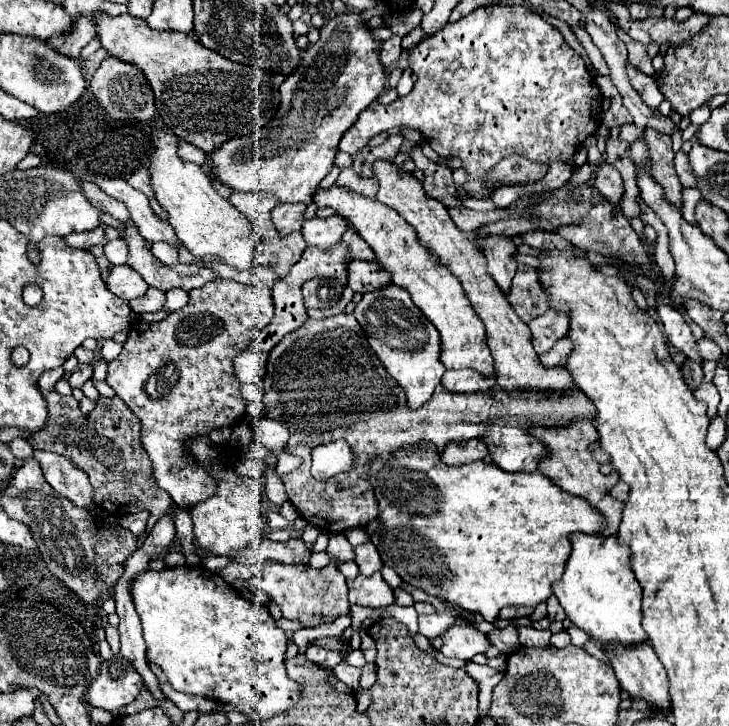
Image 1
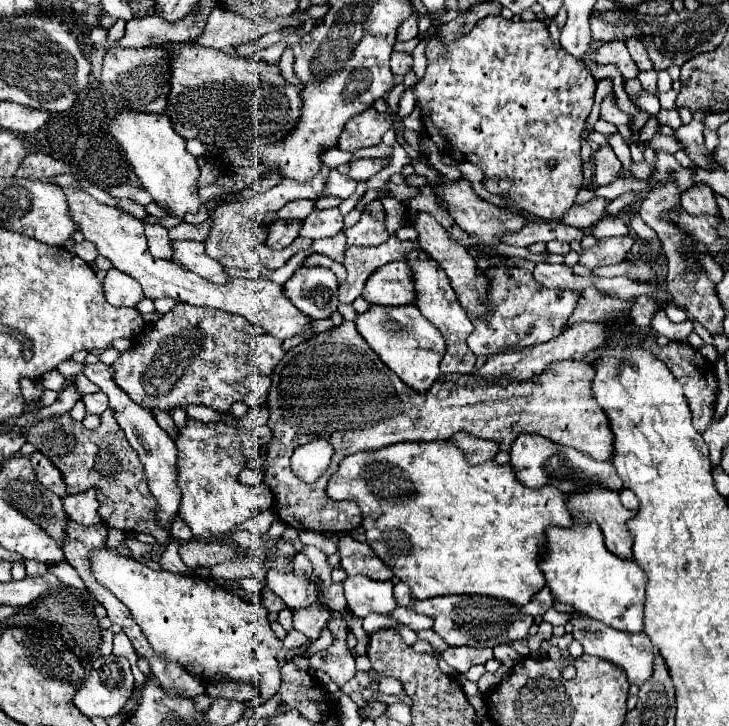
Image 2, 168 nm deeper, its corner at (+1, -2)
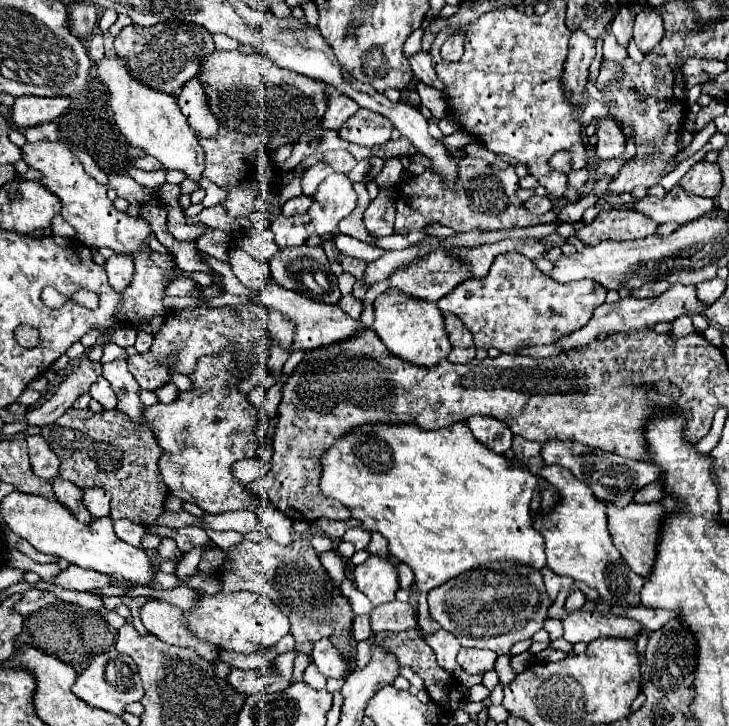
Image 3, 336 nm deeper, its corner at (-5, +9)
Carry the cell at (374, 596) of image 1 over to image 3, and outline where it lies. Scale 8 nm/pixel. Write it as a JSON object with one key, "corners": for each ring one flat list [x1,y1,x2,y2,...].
{"corners":[[368,557,354,569,356,589,360,589,374,607,394,601,398,591,398,573,390,561,380,557]]}

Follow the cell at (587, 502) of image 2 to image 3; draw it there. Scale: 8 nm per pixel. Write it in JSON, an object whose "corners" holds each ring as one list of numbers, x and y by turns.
{"corners":[[606,501,606,515,608,515,608,529,614,539,616,549,622,553,624,561,628,563,628,567,634,573,646,577,650,573,652,563,654,563,658,529,660,529,660,521,666,515,666,509,662,507,662,503,638,505,634,501,630,501,630,505,626,505,626,507,616,507,614,501]]}

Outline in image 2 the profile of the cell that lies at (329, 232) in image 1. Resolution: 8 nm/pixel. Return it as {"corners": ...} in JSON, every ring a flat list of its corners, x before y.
{"corners":[[328,208,328,210,314,210,308,220,302,222,300,236,310,238,310,240,320,240,320,238,330,238,336,236,342,230,342,214,338,208]]}

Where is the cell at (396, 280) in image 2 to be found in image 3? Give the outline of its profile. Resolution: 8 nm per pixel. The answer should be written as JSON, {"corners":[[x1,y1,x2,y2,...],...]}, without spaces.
{"corners":[[432,251,388,277,390,287,430,303,436,303,466,279,470,279,468,267,454,261,454,257,444,251]]}

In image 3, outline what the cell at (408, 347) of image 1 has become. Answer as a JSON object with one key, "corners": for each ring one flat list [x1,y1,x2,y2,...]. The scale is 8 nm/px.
{"corners":[[382,293,374,301,374,325,372,329,378,333,380,341,388,347,388,351,412,365,418,367,434,367,438,361,450,355,450,339,444,327,444,317,438,313,438,307,426,303,422,299,414,299,402,293]]}

